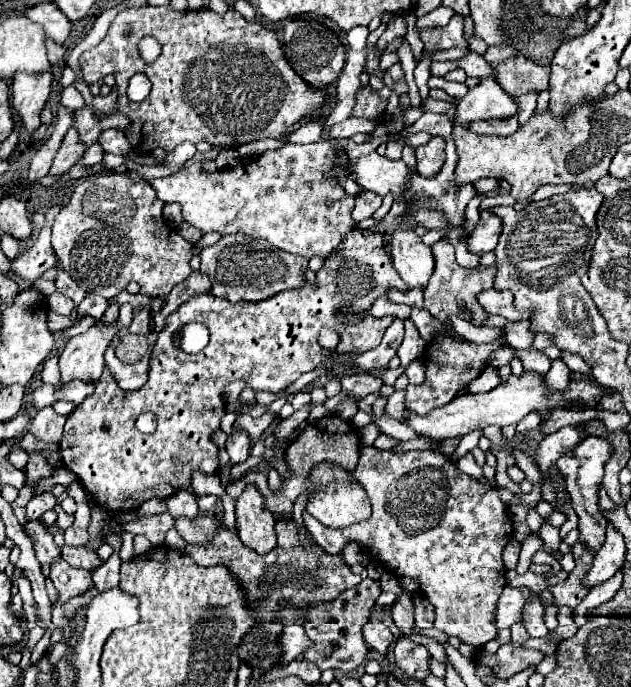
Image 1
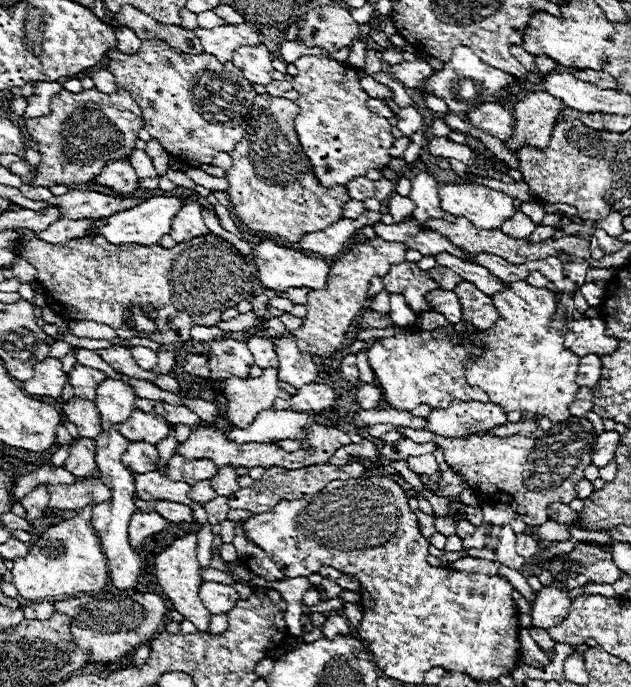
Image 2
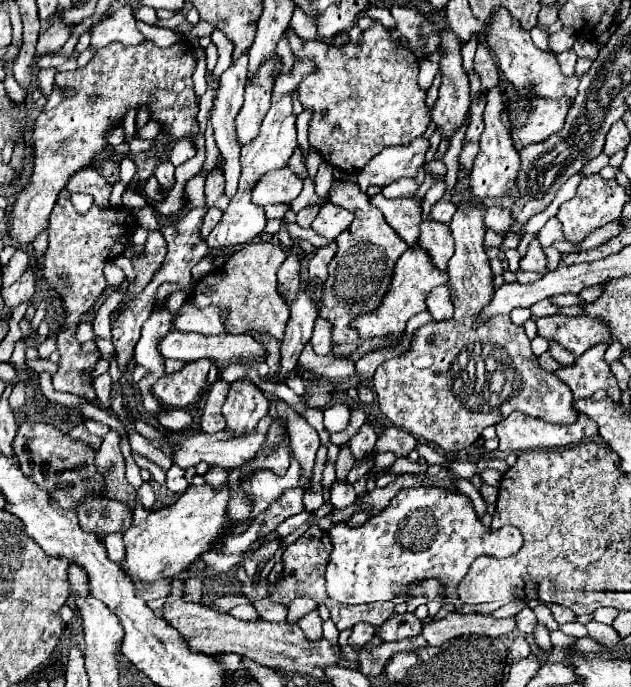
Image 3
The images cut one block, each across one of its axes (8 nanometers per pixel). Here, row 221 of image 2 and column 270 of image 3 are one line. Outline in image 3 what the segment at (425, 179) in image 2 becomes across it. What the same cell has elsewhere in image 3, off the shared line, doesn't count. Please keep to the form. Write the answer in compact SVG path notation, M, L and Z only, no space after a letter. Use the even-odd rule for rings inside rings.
M264 416L258 426L252 430L252 434L242 434L242 436L230 436L226 430L218 432L218 434L206 434L206 432L200 432L200 434L194 434L190 438L186 438L184 442L176 444L174 446L174 464L178 464L180 468L190 468L190 466L196 466L198 462L206 462L206 464L218 464L222 468L242 468L244 464L248 464L250 460L254 460L254 456L264 450L264 454L270 452L270 448L266 448L266 434L268 434L268 428L272 424L272 416Z

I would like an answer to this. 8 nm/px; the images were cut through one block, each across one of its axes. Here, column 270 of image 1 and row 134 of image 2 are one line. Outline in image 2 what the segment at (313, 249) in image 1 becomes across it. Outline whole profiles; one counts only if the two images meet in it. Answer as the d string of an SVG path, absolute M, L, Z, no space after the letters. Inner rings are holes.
M142 40L142 46L136 54L122 54L118 50L108 52L108 72L114 74L116 86L128 90L130 96L142 110L144 128L156 138L168 154L184 158L188 166L212 164L212 158L218 152L230 152L246 134L246 122L256 100L254 86L244 78L244 72L232 62L218 62L216 56L208 54L184 54L172 50L162 40Z

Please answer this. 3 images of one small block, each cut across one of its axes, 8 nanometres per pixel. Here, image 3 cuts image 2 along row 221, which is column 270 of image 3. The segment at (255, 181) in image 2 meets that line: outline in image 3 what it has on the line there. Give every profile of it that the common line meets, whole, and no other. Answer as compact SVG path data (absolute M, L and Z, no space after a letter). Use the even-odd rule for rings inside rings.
M252 240L252 244L244 244L244 248L238 248L224 266L200 278L194 284L188 302L194 308L204 308L210 304L228 308L228 318L224 324L230 334L258 332L258 334L268 334L270 338L282 342L284 328L290 318L290 308L286 306L286 302L278 292L276 272L284 260L286 260L286 252L280 246L264 240L258 242Z

